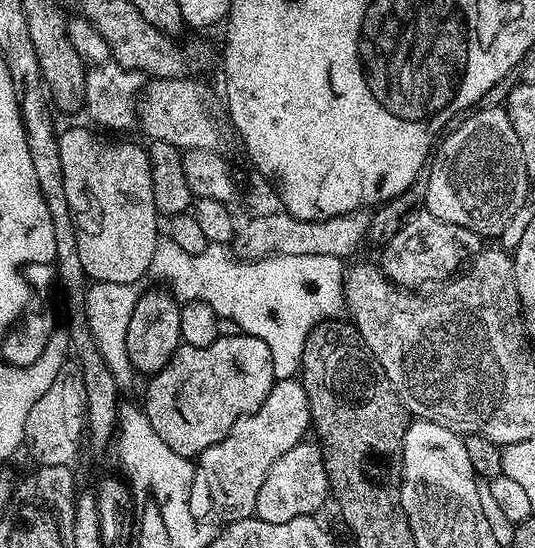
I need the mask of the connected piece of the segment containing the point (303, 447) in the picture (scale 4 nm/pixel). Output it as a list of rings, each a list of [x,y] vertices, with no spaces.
[[[317,441],[297,443],[267,473],[267,481],[263,481],[259,489],[259,497],[255,501],[256,518],[272,523],[291,521],[300,515],[316,516],[317,510],[331,495],[329,470],[325,467],[325,453],[322,444]]]

